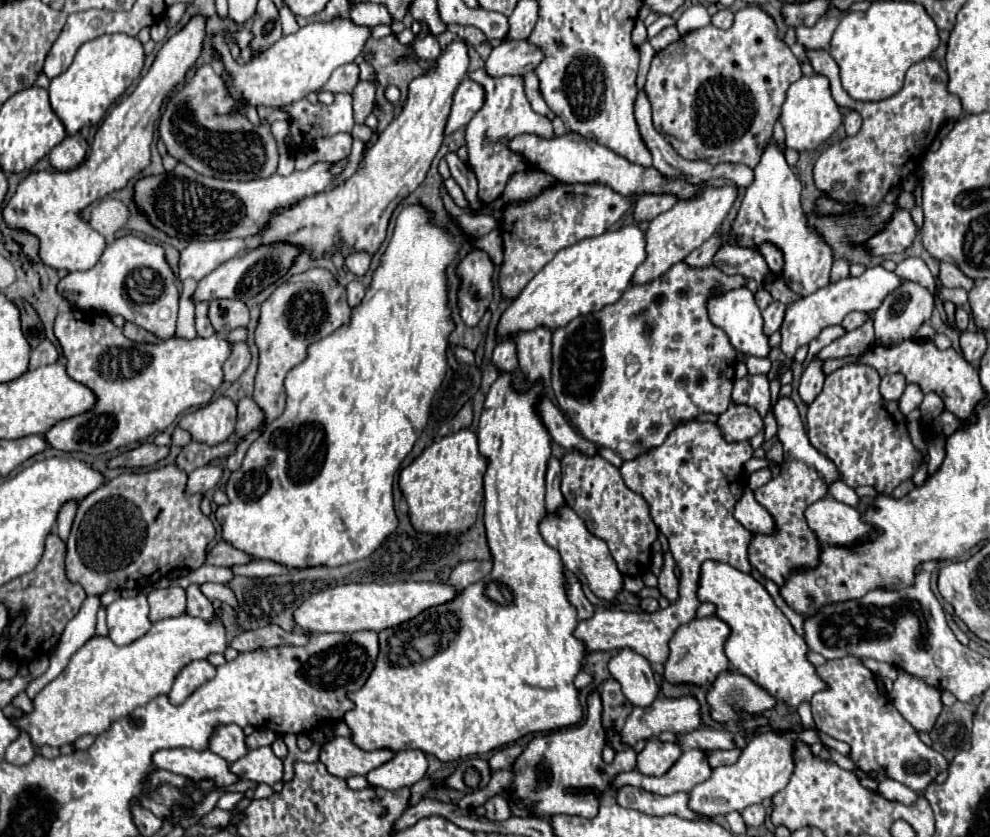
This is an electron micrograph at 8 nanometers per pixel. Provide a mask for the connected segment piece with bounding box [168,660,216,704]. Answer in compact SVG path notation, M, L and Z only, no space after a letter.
M194 660L190 662L174 680L174 686L170 690L170 700L174 704L184 702L200 684L212 680L212 676L216 674L216 668L208 662L208 660Z

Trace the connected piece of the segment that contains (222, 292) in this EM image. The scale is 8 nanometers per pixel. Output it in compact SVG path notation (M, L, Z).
M272 242L272 244L260 244L256 248L250 248L244 254L224 262L212 274L200 280L194 292L194 300L200 302L200 300L216 300L216 298L238 298L238 300L254 298L264 288L276 284L292 268L294 260L300 254L302 254L302 248L290 242Z

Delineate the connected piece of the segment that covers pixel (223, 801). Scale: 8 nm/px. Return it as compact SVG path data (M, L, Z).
M224 794L220 800L218 800L218 808L222 808L222 810L232 810L240 800L244 798L244 794Z

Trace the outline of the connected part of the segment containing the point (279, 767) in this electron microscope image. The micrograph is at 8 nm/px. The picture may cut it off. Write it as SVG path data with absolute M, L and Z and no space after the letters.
M270 746L250 750L244 758L236 760L234 764L230 764L230 768L238 776L242 776L242 780L264 782L268 786L274 786L276 782L280 782L282 774L284 774L284 764L272 752Z

